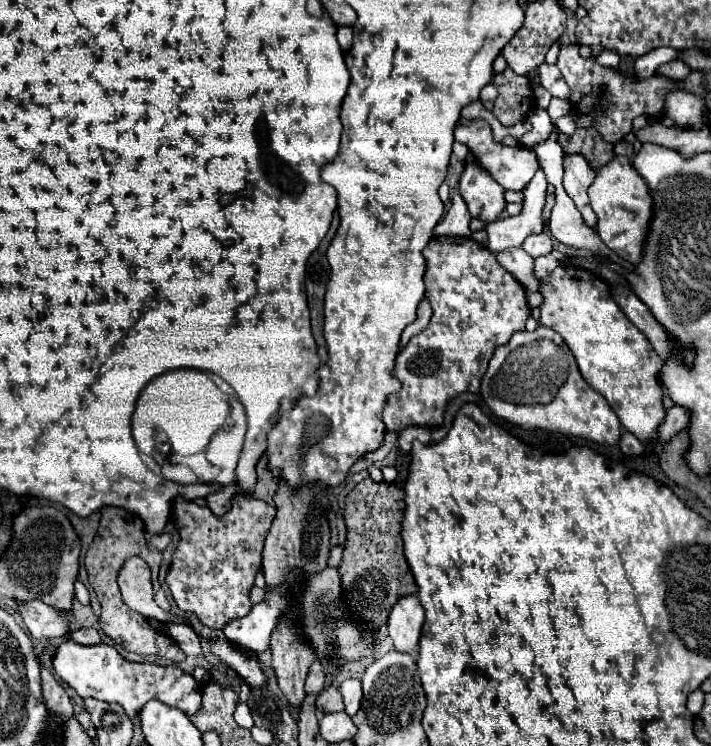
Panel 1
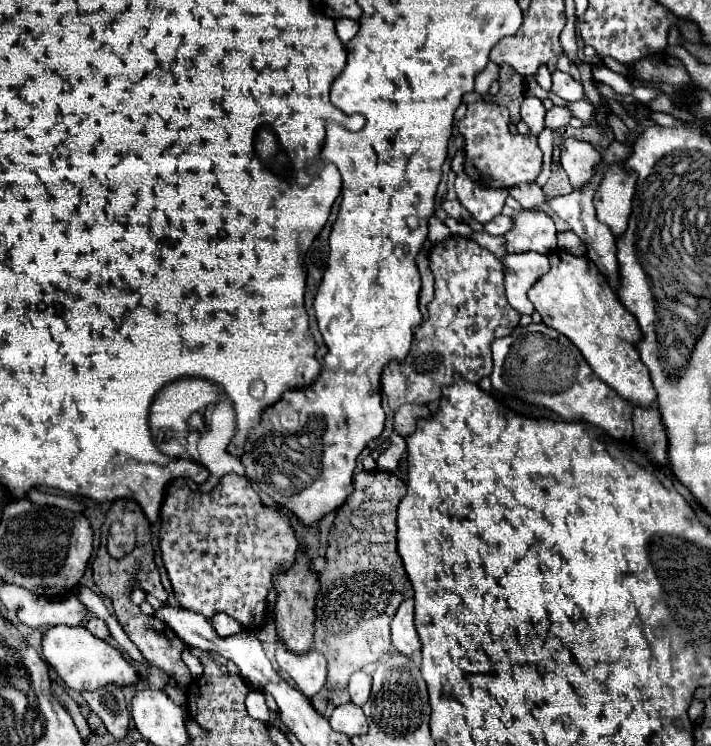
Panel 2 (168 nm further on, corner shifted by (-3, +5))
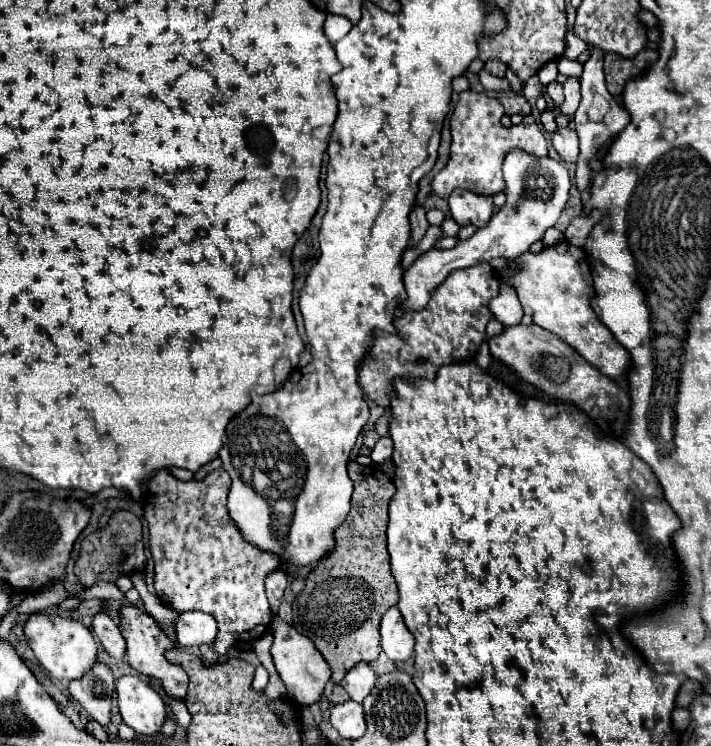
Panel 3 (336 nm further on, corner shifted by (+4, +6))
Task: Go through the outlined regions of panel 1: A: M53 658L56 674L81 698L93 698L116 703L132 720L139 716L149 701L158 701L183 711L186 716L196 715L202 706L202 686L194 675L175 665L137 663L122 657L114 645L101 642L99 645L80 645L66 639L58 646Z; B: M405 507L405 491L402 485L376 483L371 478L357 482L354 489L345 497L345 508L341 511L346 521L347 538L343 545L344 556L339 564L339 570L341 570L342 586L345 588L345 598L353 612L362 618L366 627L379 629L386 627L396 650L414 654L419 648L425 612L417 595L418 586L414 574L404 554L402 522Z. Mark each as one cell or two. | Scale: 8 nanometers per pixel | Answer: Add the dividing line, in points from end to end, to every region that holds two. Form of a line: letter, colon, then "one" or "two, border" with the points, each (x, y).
A: one
B: two, border (416, 594), (404, 594), (390, 608), (384, 622), (385, 626)

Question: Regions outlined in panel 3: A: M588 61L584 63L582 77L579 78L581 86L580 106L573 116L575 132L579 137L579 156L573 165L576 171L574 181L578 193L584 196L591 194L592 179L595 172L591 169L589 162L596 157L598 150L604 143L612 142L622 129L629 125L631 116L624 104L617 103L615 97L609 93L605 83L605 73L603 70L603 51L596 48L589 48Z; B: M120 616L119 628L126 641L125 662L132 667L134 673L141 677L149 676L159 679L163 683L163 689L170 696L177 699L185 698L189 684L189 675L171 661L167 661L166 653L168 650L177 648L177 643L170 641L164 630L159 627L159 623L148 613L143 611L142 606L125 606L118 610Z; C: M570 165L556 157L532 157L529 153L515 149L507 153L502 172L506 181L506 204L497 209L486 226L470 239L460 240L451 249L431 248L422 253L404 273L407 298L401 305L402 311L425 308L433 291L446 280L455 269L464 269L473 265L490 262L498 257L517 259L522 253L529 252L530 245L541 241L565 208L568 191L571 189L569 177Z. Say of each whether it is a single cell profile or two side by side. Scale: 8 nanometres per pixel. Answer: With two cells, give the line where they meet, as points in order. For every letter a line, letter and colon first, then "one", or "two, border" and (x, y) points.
A: one
B: one
C: one

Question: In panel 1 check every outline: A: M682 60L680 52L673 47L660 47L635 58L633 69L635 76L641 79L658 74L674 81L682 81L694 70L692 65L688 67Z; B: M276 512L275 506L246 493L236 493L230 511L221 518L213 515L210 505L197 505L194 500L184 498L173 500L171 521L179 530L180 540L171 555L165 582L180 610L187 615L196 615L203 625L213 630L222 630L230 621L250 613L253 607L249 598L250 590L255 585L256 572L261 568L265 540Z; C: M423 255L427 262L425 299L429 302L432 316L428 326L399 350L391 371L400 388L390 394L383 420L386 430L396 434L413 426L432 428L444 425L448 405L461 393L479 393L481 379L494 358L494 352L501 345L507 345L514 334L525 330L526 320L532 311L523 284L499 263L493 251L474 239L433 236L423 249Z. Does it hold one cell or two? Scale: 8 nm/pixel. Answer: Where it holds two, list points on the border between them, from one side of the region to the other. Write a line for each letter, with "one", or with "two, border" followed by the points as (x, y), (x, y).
A: two, border (680, 57), (663, 63), (655, 71), (656, 73)
B: one
C: one

